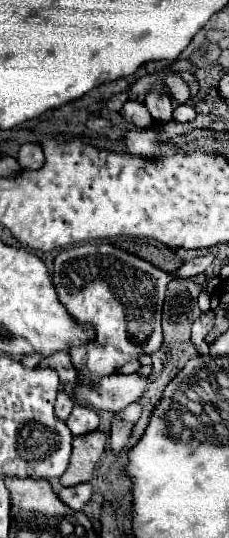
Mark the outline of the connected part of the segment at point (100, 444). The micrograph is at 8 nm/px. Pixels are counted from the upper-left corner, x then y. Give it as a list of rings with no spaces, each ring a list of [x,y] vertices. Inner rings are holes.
[[[93,431],[87,435],[79,435],[73,439],[73,455],[67,471],[61,475],[63,487],[73,487],[79,483],[87,483],[93,477],[95,463],[105,451],[107,437],[101,431]]]

